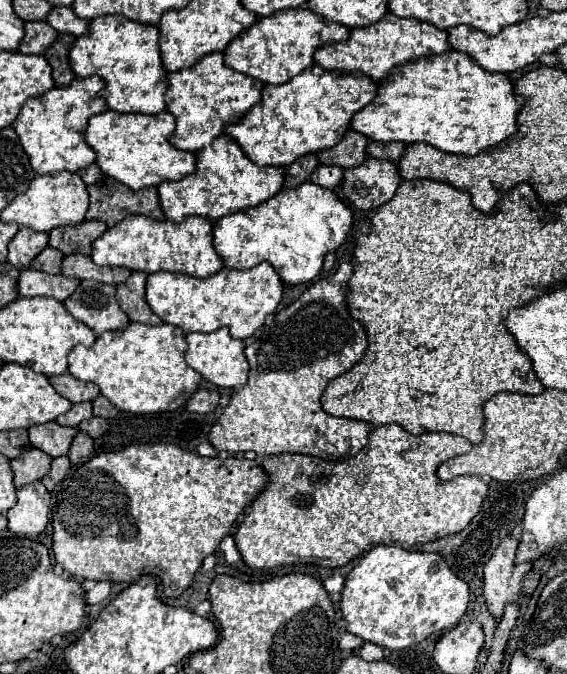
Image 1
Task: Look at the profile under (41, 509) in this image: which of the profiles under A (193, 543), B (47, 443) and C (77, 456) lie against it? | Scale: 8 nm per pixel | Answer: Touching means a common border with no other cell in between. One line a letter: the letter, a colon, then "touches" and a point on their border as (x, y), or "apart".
A: touches (49, 512)
B: apart
C: apart

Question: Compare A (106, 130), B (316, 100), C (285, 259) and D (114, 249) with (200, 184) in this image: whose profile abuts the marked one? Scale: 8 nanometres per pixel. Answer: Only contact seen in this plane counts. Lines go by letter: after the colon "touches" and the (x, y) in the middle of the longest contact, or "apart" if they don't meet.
A: touches (182, 177)
B: touches (247, 154)
C: touches (248, 207)
D: touches (189, 216)

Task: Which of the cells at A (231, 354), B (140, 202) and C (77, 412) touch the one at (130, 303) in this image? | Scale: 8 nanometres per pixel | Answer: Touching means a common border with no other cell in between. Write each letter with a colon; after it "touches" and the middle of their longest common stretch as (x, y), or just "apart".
A: apart
B: apart
C: apart

